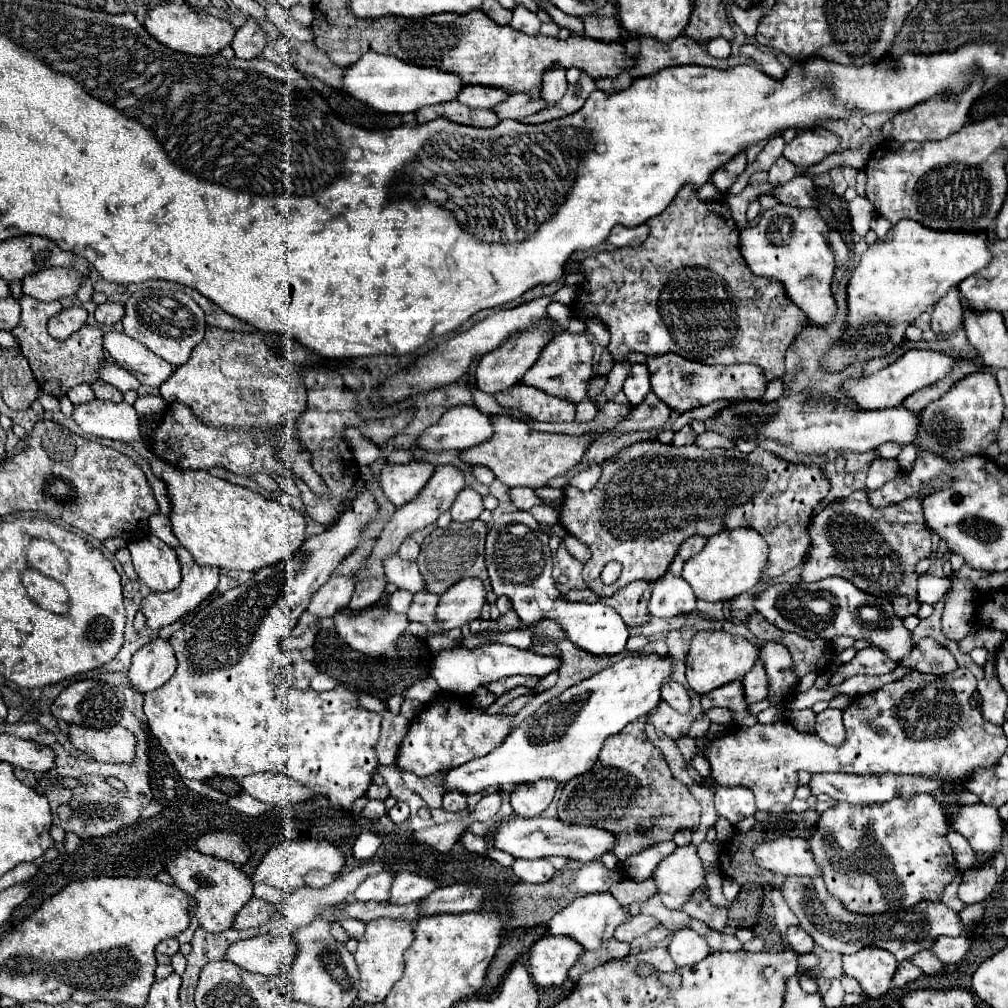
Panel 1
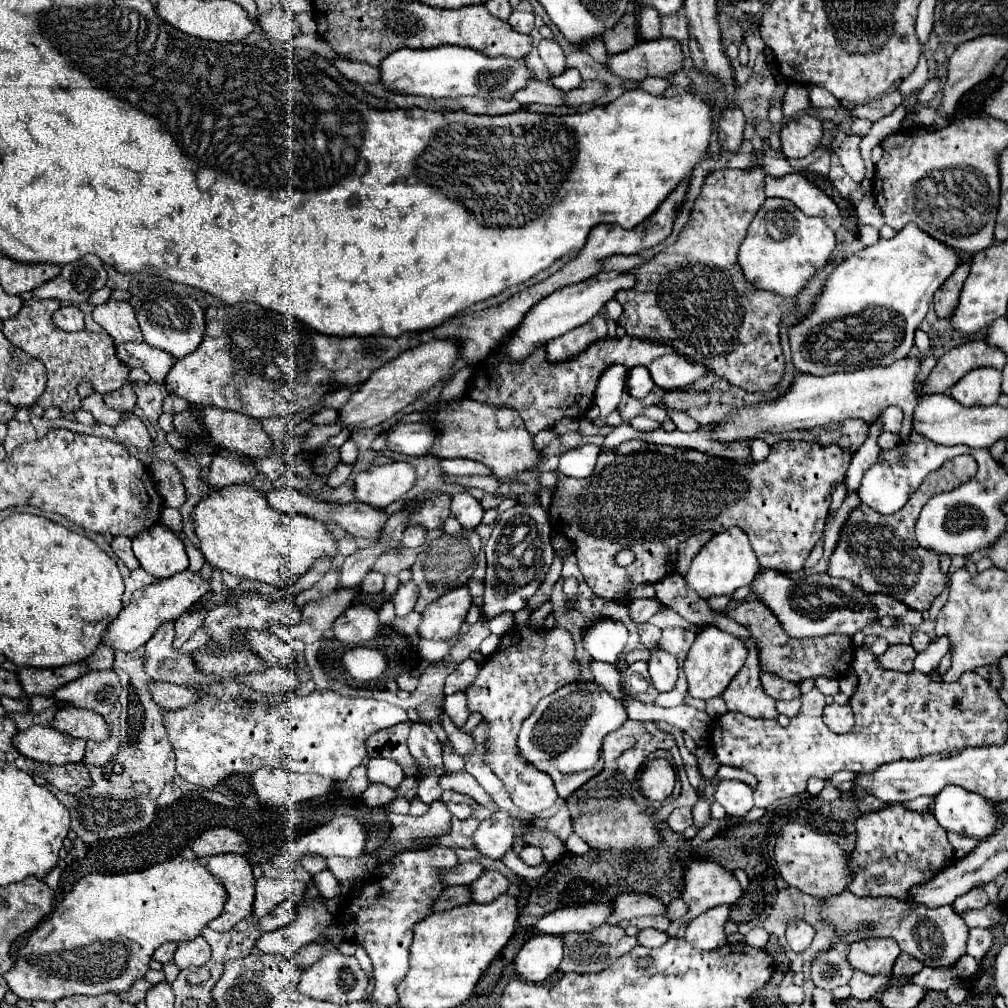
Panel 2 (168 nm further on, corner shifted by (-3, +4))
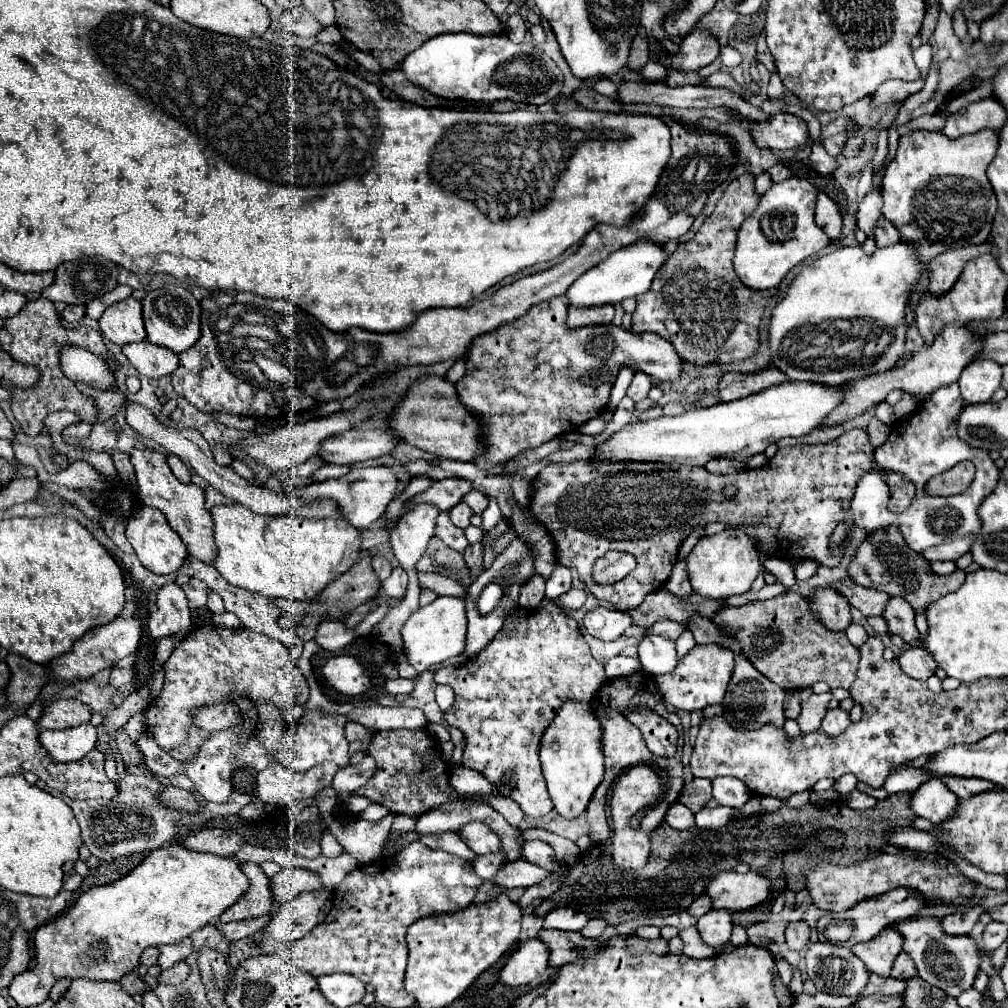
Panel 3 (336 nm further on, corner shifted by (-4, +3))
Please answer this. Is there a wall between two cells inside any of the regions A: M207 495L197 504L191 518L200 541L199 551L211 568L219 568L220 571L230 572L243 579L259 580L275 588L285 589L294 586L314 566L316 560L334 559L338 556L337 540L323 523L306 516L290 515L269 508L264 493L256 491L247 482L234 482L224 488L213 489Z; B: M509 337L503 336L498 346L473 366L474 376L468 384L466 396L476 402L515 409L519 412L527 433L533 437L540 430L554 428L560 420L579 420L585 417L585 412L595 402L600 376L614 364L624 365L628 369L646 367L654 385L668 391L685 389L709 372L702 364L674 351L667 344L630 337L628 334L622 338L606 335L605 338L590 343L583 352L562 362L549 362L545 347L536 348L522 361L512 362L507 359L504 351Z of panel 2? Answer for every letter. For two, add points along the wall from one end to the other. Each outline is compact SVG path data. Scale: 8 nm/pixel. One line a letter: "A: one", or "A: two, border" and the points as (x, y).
A: one
B: one

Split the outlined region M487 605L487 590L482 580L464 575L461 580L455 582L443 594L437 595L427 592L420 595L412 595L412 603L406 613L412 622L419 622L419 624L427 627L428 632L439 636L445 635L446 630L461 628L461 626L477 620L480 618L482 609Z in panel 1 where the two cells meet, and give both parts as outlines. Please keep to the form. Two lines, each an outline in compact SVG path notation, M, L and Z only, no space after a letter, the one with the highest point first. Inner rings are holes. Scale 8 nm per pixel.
M464 575L440 594L436 618L445 631L461 628L480 618L482 609L487 605L487 590L482 580Z
M430 592L412 595L412 603L409 611L406 612L412 622L419 622L419 624L426 626L428 632L432 632L436 636L446 634L444 628L440 628L436 618L439 600L440 595Z

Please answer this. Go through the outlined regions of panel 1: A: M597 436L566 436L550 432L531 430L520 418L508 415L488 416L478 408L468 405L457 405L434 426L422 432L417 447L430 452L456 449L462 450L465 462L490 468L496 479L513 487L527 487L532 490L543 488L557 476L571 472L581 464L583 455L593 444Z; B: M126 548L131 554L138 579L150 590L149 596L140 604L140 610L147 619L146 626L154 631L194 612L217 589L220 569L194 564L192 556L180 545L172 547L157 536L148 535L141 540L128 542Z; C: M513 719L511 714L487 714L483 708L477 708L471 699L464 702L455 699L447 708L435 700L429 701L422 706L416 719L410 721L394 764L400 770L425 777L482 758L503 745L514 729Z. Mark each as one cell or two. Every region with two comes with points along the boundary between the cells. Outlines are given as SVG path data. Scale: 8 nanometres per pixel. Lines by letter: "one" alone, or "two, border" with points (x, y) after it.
A: two, border (493, 416), (493, 434), (484, 442), (473, 447), (466, 447), (462, 451)
B: two, border (174, 547), (174, 552), (179, 560), (180, 581), (173, 589), (150, 592)
C: one

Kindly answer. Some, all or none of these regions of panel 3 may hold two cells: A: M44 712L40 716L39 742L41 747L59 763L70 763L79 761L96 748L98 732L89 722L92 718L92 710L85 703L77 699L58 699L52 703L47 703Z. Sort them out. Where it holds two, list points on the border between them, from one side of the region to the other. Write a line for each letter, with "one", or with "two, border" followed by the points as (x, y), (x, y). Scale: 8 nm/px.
A: two, border (89, 723), (78, 724), (64, 729), (40, 730)

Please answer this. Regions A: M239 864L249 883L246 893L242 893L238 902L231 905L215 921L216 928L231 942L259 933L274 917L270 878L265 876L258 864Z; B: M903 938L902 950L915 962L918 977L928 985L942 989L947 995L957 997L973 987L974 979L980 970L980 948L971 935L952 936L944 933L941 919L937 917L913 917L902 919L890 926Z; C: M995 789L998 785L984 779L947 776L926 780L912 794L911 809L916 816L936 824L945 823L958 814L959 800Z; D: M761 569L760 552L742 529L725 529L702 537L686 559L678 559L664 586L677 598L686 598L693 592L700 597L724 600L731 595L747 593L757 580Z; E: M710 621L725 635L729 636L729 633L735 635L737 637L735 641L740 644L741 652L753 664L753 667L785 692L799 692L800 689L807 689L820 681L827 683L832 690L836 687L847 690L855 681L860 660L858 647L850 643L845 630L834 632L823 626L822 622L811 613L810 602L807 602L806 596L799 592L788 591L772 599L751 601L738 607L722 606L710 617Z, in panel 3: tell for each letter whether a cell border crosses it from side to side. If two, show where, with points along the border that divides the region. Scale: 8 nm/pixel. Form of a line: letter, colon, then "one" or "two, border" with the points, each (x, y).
A: two, border (273, 914), (268, 913), (229, 922), (217, 921)
B: one
C: two, border (942, 779), (951, 790), (960, 799)
D: two, border (686, 559), (688, 580), (694, 591)
E: one

